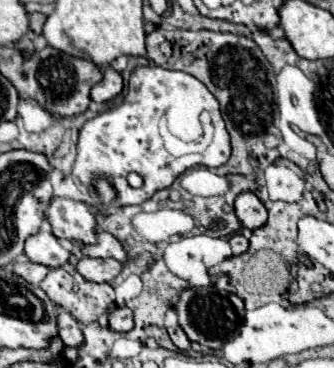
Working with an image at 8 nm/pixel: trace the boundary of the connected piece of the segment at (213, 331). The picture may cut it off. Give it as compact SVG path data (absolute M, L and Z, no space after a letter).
M213 285L185 289L175 307L179 311L179 325L183 327L187 337L191 341L207 345L209 349L221 349L223 345L219 343L233 339L243 325L243 301L239 301L239 297L233 293L225 293L223 297L219 297L219 289L215 289Z

